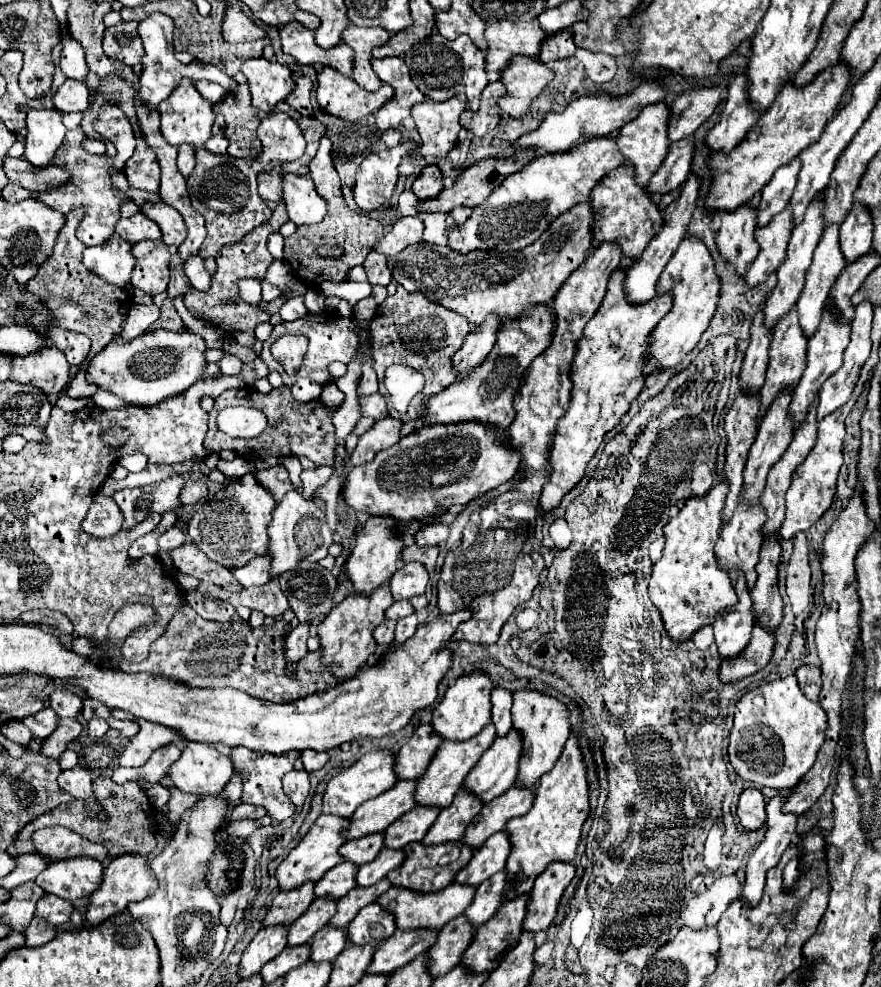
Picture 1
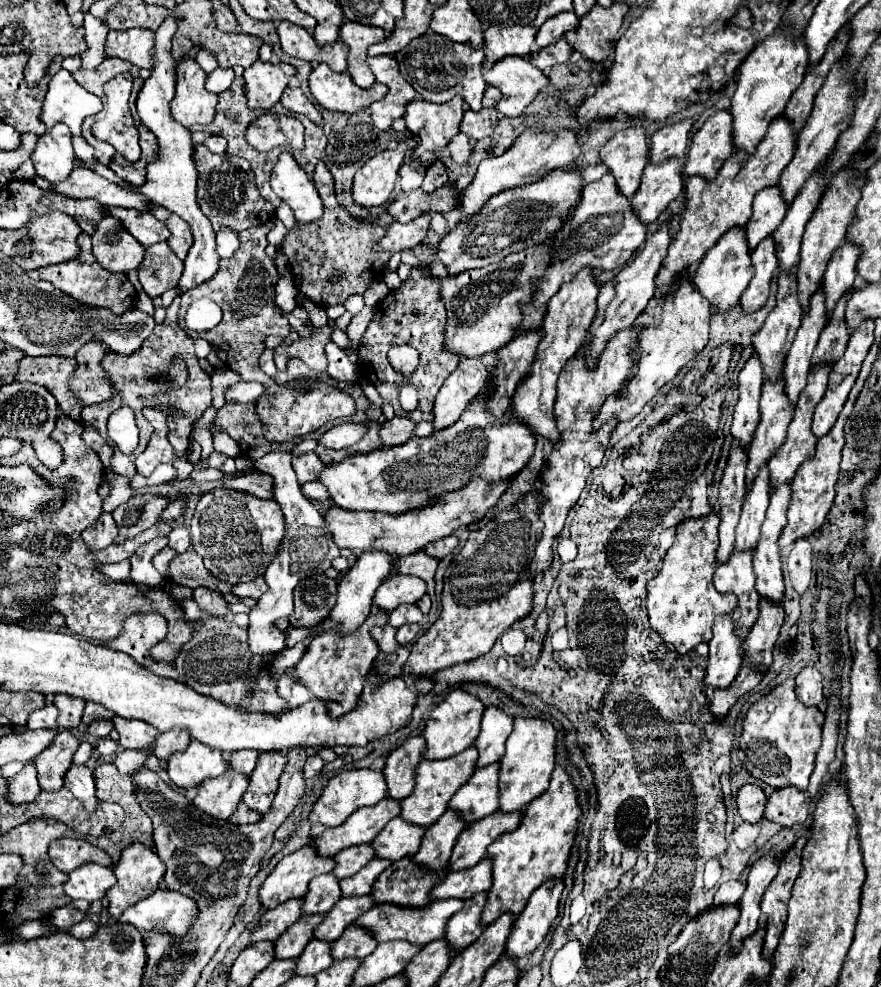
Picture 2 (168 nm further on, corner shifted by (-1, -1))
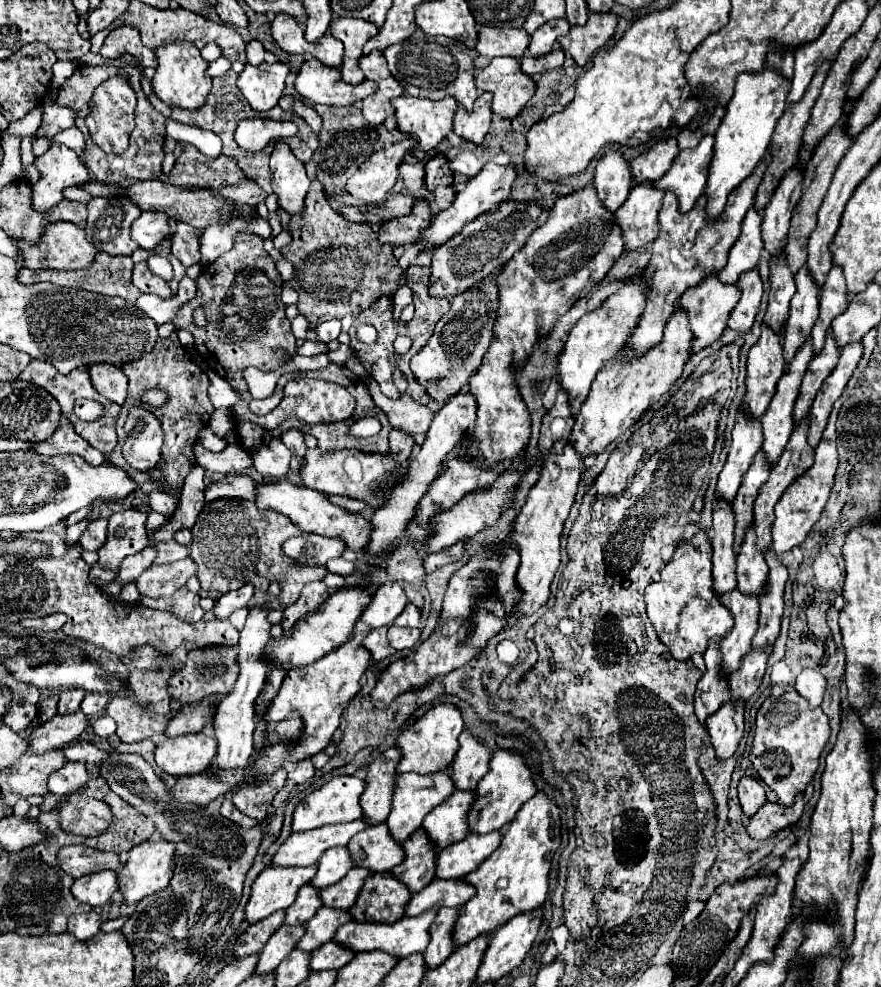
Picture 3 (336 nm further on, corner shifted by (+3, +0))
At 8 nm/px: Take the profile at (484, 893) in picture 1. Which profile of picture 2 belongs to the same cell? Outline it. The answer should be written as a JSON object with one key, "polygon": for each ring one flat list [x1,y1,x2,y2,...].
{"polygon":[[480,892,468,898,464,908,452,916,446,928,448,944,452,944,452,948,462,950,482,934,484,926,480,924,480,916,482,916,486,900,488,900,488,892]]}

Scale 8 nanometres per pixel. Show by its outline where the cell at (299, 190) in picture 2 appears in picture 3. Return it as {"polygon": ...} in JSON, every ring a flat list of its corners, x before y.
{"polygon":[[276,141,274,151,270,155,270,171,272,171,272,191,278,195,280,207,296,215,304,211,304,197,310,187,310,179,306,167,292,149,284,141]]}

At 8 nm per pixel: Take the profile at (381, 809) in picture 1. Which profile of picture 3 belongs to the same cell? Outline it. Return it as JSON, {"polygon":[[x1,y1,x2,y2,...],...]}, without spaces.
{"polygon":[[360,819,356,823,342,823,336,827,322,827,320,831,308,831,308,835,290,835,276,851,274,867,310,867,318,857,330,849,348,845,350,837,364,829]]}

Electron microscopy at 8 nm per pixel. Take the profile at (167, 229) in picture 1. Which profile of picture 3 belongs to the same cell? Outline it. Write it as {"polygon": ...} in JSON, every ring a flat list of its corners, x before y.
{"polygon":[[186,223,176,225,172,253,182,261,184,267,190,267,194,263,200,263,200,251,198,251,198,233,192,231]]}

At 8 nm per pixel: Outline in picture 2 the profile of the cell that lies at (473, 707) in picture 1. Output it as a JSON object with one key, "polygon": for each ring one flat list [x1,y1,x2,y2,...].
{"polygon":[[462,688,450,692,448,698,432,710,432,714,426,722,426,730,422,732,422,736,426,738,424,758,444,760,444,758,460,754,468,746,472,746,476,742,476,736,480,734,480,720,482,720,484,708,486,706,482,700,478,700,478,696,474,696]]}

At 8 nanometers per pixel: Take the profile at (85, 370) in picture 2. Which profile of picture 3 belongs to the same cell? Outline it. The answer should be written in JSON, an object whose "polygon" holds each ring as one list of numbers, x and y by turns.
{"polygon":[[108,363,92,365,90,367,90,375,92,375,92,383,94,383,96,391,102,397,106,397,108,401,118,403,118,405,122,405,126,401,128,377,122,373,120,367,108,365]]}

